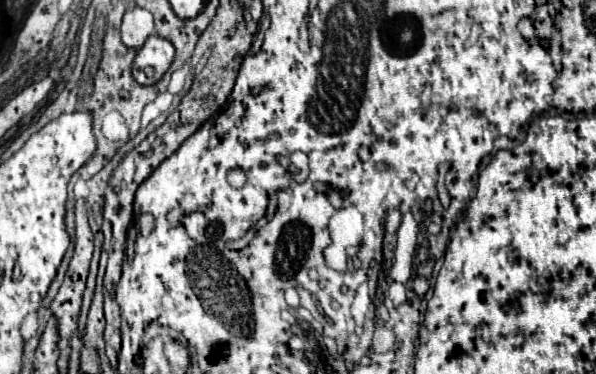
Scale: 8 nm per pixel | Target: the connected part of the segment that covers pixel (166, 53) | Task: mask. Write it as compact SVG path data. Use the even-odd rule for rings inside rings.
M150 35L144 47L136 53L132 75L140 85L154 85L162 79L162 75L170 69L174 61L176 49L174 45L160 37L160 35Z

